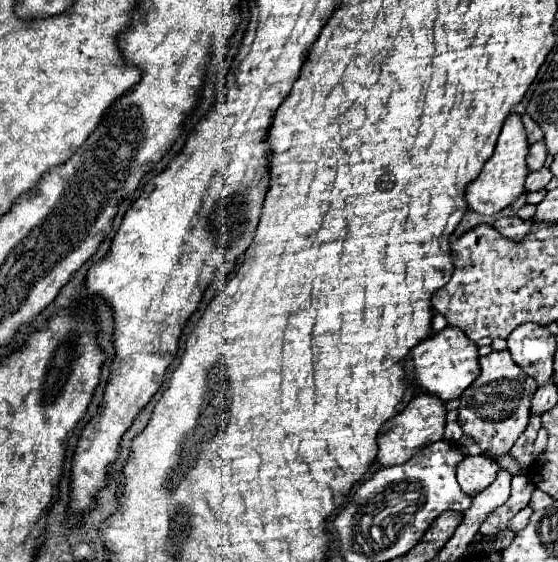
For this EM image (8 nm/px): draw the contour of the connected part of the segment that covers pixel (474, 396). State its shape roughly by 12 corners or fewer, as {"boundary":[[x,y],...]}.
{"boundary":[[509,350],[479,362],[457,422],[491,458],[527,428],[537,384]]}

